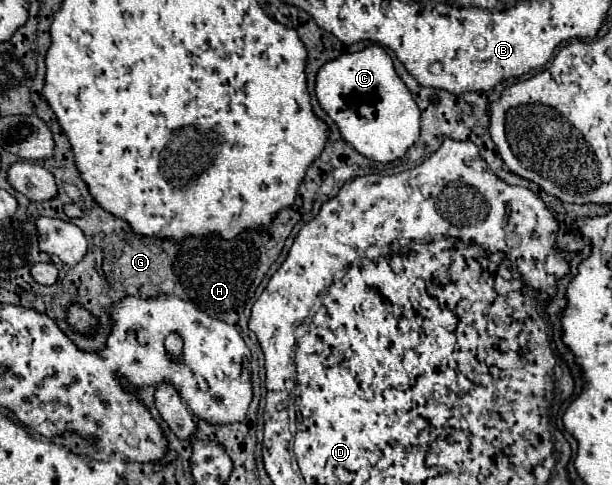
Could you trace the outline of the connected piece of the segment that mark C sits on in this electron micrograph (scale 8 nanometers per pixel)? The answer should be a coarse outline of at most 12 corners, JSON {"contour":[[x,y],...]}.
{"contour":[[379,45],[321,67],[315,95],[343,139],[389,163],[421,111]]}

